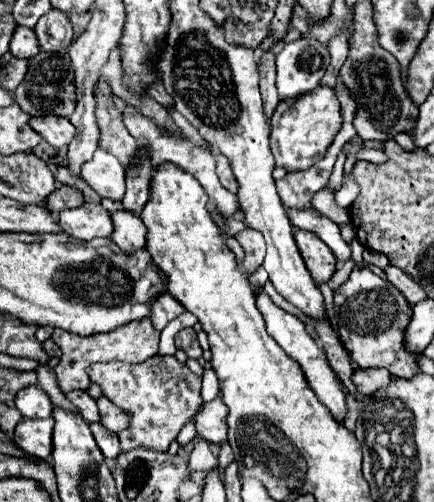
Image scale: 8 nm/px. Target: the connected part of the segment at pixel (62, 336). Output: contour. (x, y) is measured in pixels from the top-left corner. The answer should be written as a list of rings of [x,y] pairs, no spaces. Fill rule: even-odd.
[[[134,320],[122,328],[116,328],[108,334],[92,334],[92,336],[78,336],[78,334],[70,334],[66,330],[56,328],[52,334],[54,342],[60,346],[62,350],[62,358],[58,362],[58,366],[54,368],[54,374],[58,378],[58,386],[60,390],[72,392],[72,390],[84,390],[90,384],[90,378],[86,374],[86,368],[94,362],[110,362],[110,360],[126,360],[130,364],[138,364],[148,360],[150,356],[154,356],[154,352],[158,352],[158,340],[160,340],[160,332],[156,332],[150,324],[150,320]]]

